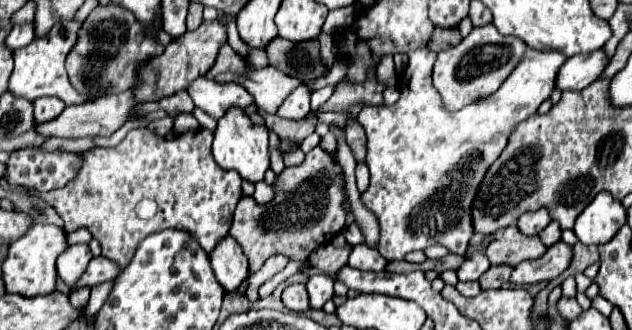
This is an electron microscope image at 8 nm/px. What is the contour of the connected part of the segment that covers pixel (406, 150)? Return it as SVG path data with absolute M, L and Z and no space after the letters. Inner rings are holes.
M418 48L408 56L424 56L424 60L408 58L400 100L394 106L364 106L358 114L368 140L366 166L370 170L370 188L362 202L380 220L378 252L386 260L402 260L412 250L424 250L426 244L440 244L452 254L466 256L468 240L474 234L470 226L474 194L490 164L502 154L510 130L536 114L538 106L550 98L566 56L562 52L526 50L498 92L458 112L446 112L432 86L436 54ZM478 122L482 122L482 130Z

